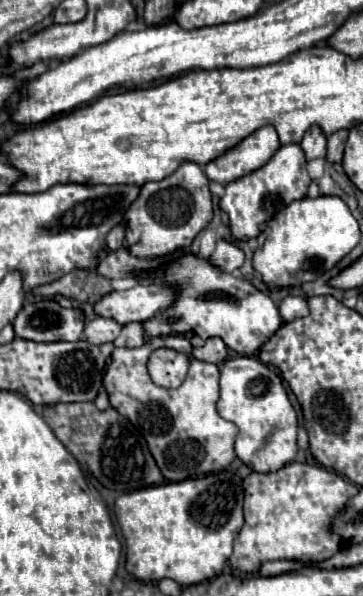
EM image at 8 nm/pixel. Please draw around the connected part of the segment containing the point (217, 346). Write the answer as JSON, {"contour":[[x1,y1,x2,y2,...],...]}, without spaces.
{"contour":[[208,338,206,344,202,348,194,348,194,358,200,358,204,362,212,362,212,364,218,364,222,360,226,360,228,356,228,348,226,344,222,342,222,338]]}

